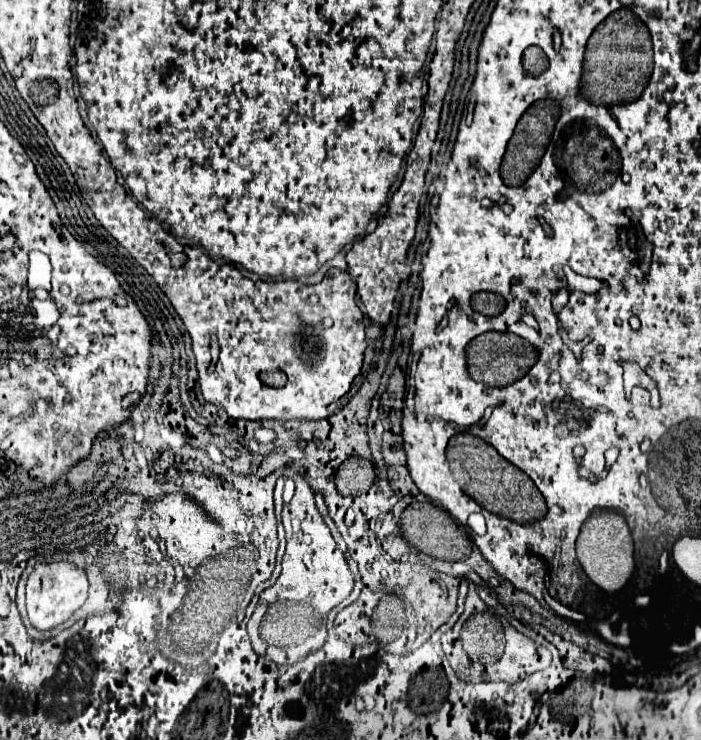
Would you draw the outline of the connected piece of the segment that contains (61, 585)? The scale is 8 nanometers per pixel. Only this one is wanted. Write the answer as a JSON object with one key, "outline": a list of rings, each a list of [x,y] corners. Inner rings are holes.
{"outline":[[[57,562],[57,564],[37,564],[27,580],[27,614],[29,622],[39,632],[49,632],[71,618],[75,610],[83,606],[87,600],[87,576],[81,568]]]}

